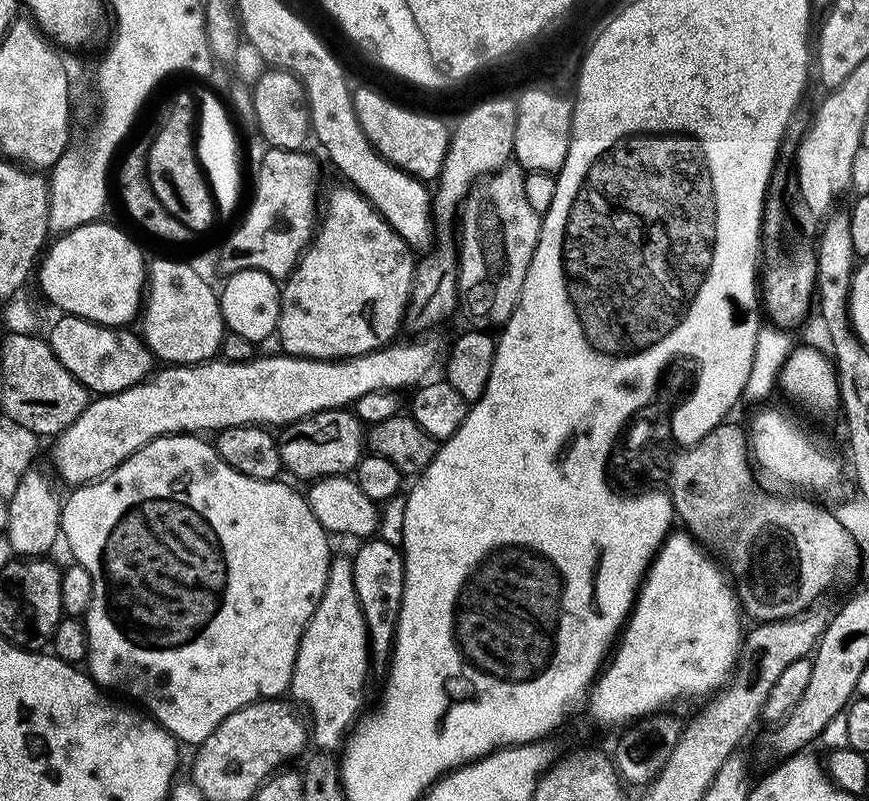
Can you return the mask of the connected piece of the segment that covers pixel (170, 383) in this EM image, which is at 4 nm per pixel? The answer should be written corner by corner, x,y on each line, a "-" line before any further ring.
424,334
419,338
412,338
416,340
406,341
405,344
393,342
375,352
349,356
346,360
311,360
305,356
279,354
280,356
257,355
250,360
213,358
203,360
200,364
161,367
161,372
160,369
153,371
140,384
109,396
97,395
89,399
86,410
82,410
82,414
78,414
78,418
74,418
74,422
55,437
53,444
56,445
52,448
52,460
56,463
55,475
60,475
68,486
93,484
114,471
119,464
126,462
126,458
142,450
142,446
160,436
208,434
204,432
212,434
219,429
239,424
283,426
322,410
348,408
358,398
371,392
390,392
408,387
411,389
427,377
424,375
435,366
436,359
438,364
445,351
446,344
432,335
436,334

